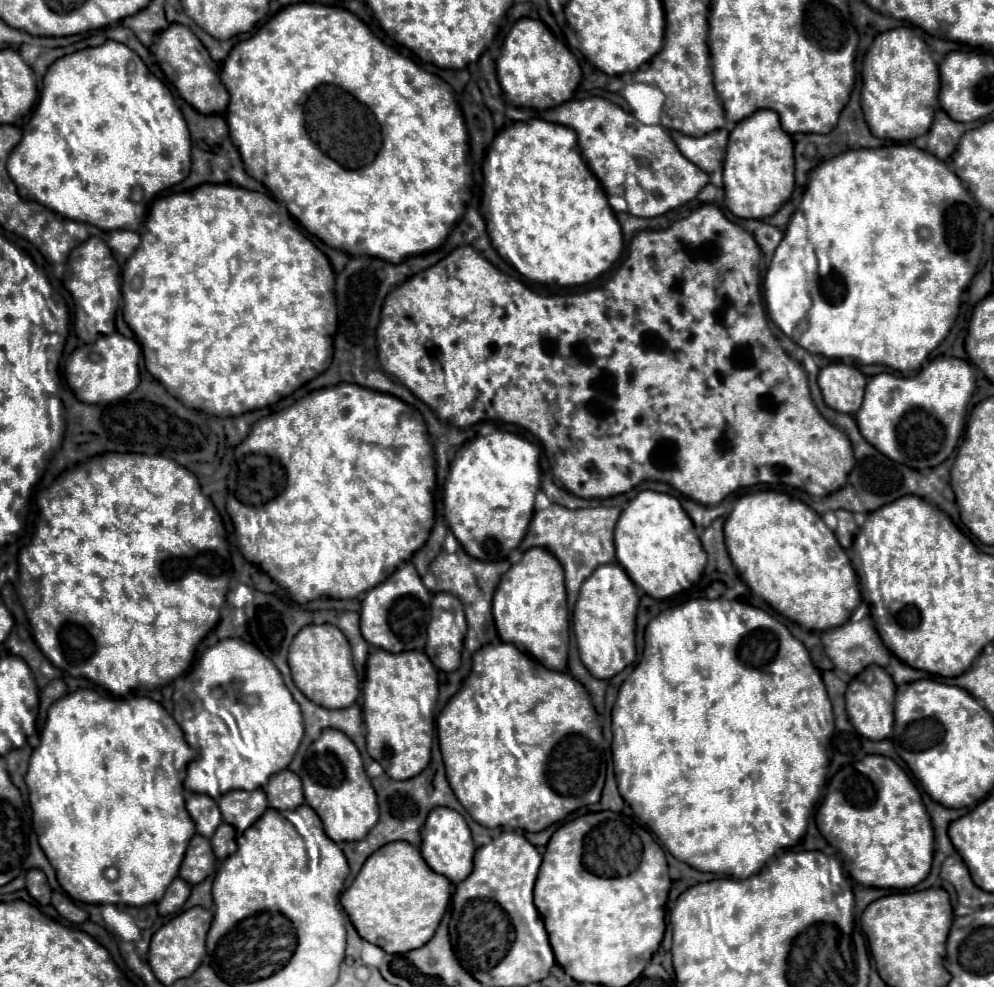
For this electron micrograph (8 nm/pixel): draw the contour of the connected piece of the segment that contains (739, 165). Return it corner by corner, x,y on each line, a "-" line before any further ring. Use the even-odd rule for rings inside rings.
771,109
757,111
755,115
739,121
729,133
725,165
725,207
743,219
765,219
775,215
781,205
791,197
795,187
795,159
793,141
781,129
779,115

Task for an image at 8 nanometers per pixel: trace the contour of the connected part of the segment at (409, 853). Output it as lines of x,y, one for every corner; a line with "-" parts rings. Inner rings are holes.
395,841
375,851
359,875
341,895
341,905
347,911
357,933
385,953
407,953
423,947
435,933
451,899
451,883
447,877
431,871
419,849

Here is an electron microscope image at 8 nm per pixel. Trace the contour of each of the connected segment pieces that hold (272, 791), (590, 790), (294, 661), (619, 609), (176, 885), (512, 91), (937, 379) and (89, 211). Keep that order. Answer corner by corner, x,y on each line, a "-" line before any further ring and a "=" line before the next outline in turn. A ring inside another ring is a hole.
285,769
277,775
273,775
265,787
267,799
269,799
269,807
277,809
277,811
285,811
285,809
295,809
299,805
303,805
303,789
301,789
301,779
=
499,641
497,645
485,645
473,655
473,667
471,667
469,677
465,679
461,689
449,699
449,703
437,717
437,737
439,737
443,763
447,769
447,781
453,793
457,795
459,803
463,803
465,811
483,827
511,827
511,829
523,829
523,831
543,831
551,827
553,823
563,821
573,811
587,807
591,803
597,803
601,799
603,781
605,781
603,735
601,735
595,707
589,699
589,693
575,677
543,667
537,659
533,659
529,653
519,651
513,643
=
329,623
305,625
289,647
289,667
295,685
313,703
327,709
345,709
355,703
359,695
359,681
351,659
351,649
345,635
=
599,565
581,585
573,611
573,631
581,661
595,679
611,679
635,661
637,603
637,587
619,565
=
177,877
171,887
167,887
163,899
157,903
157,909
159,909
159,915
173,915
173,913
179,913
185,905
185,901
189,899
189,893
191,893
191,885
185,883
181,877
=
525,17
513,25
503,43
501,57
497,59
497,77
503,93
515,107
545,111
573,98
581,82
582,71
569,48
553,35
543,21
=
937,357
919,373
899,377
879,373
869,377
865,399
855,419
861,435
889,459
917,471
927,471
943,463
957,447
965,427
967,403
975,389
973,369
955,357
=
105,41
99,47
87,47
49,65
43,77
39,103
25,125
19,145
7,161
7,171
23,199
43,203
43,207
65,219
91,223
103,231
137,231
151,199
189,175
189,129
171,91
147,69
141,57
123,43
-
137,187
143,191
139,203
131,199
131,193

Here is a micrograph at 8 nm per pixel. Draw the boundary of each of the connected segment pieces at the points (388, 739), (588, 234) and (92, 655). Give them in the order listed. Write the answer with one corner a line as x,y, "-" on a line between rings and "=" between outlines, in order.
377,649
369,655
363,689
367,753
391,779
411,779
427,767
436,731
434,711
438,694
438,671
425,653
401,651
393,655
=
533,119
529,123
513,123
509,125
507,129
499,131
497,137
493,139
489,151
487,151
487,157
485,157
485,165
483,165
483,201
481,201
481,215
485,217
487,221
487,233
491,237
491,243
493,247
497,249
497,253
507,259
523,277
531,279
531,281
537,281
537,283
549,283
549,281
555,281
563,287
571,287
571,285
583,285
583,283
589,283
593,281
595,277
599,277
603,271
607,271
619,257
621,249
623,249
623,235
621,235
621,225
613,213
613,209
609,207
607,203
607,195
605,191
601,189
599,181
595,179
595,175
591,173
591,169
583,163
583,157
579,153
579,147
575,143
575,131
571,131
569,127
563,127
563,125
553,125
553,123
547,123
547,121
541,121
541,119
=
103,453
95,455
71,469
65,469
37,497
39,523
31,543
19,553
19,595
26,611
33,637
41,653
59,669
73,677
87,677
117,697
125,697
137,687
159,687
181,677
195,655
199,641
217,625
229,589
231,557
225,527
215,505
203,495
197,477
163,455
141,453

